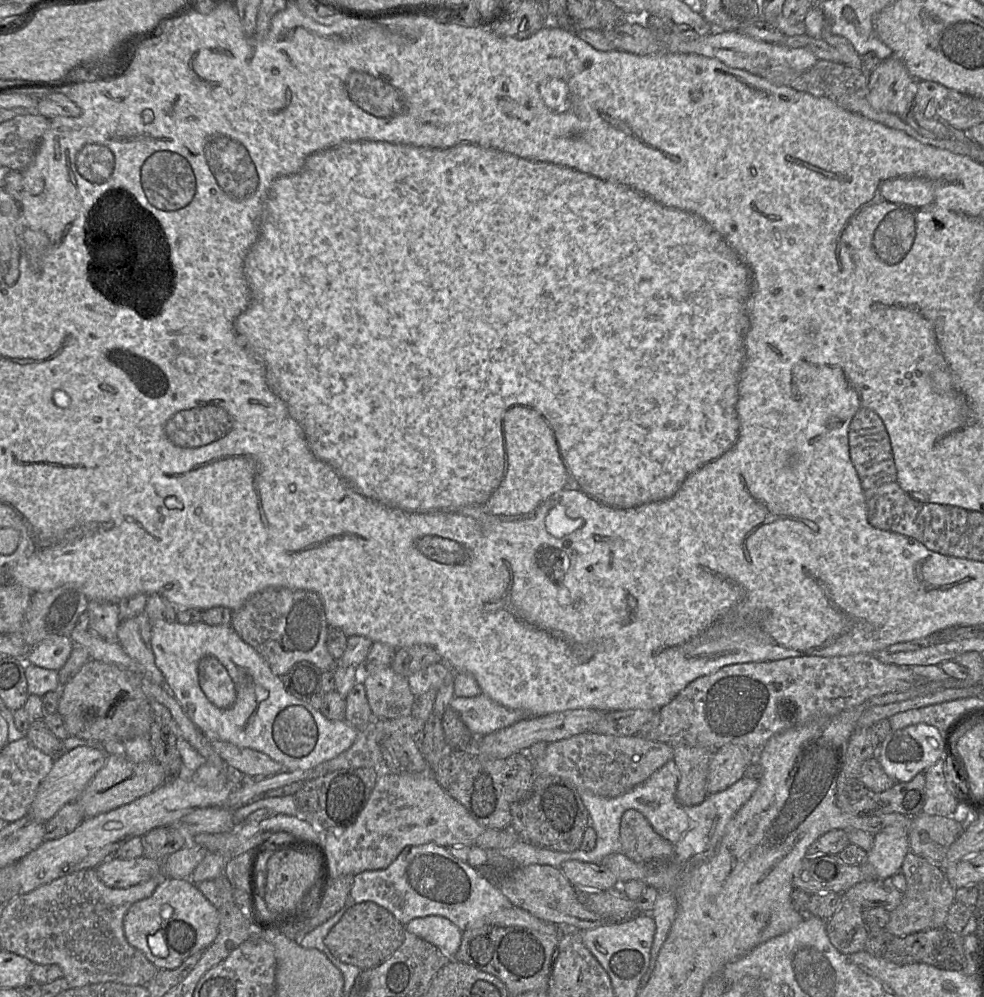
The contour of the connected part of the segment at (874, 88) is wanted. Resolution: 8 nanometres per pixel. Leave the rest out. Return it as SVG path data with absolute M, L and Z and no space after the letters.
M892 56L869 73L868 100L877 110L911 115L917 88L904 63Z

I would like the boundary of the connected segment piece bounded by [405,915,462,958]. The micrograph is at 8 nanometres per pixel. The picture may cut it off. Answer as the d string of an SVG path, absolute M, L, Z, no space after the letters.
M437 915L414 918L405 930L433 944L450 958L458 951L462 931L447 918Z

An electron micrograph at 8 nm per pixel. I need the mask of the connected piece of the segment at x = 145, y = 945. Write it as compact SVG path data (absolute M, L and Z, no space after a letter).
M166 878L159 883L151 896L132 904L124 916L123 929L128 943L142 952L159 970L175 969L192 954L205 951L216 939L219 923L219 909L190 879Z

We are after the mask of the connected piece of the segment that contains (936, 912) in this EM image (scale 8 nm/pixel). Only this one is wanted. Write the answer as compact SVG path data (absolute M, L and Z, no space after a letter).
M909 851L903 860L900 872L906 878L907 889L903 893L901 903L890 912L885 931L894 937L904 937L919 931L944 927L956 893L944 870L939 864L933 864Z

